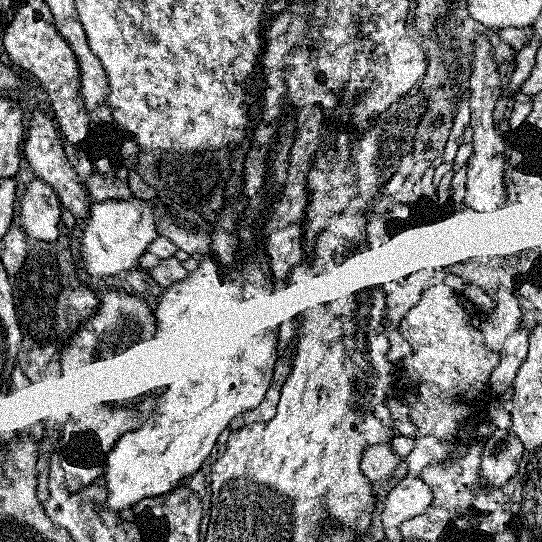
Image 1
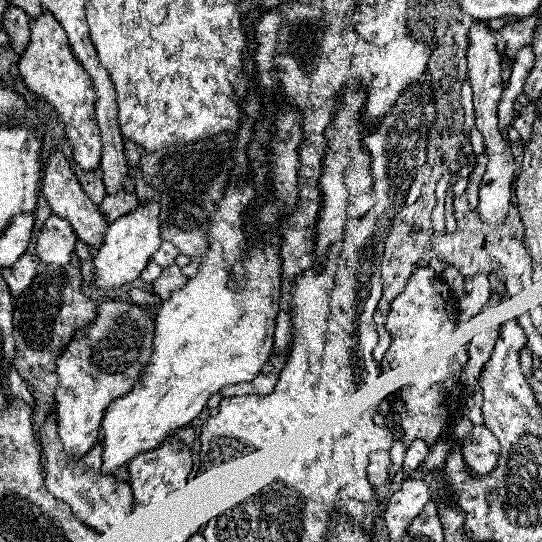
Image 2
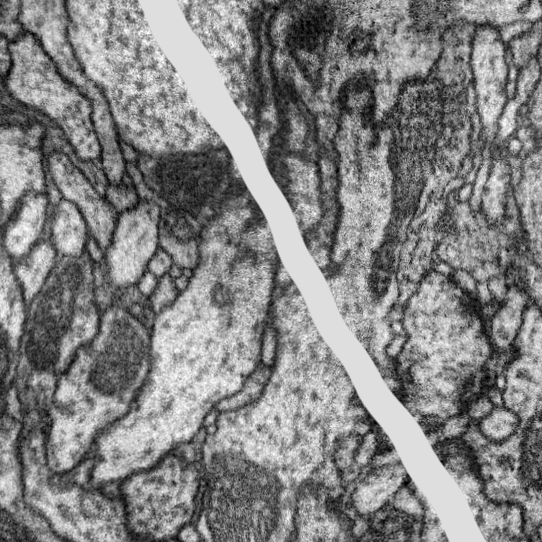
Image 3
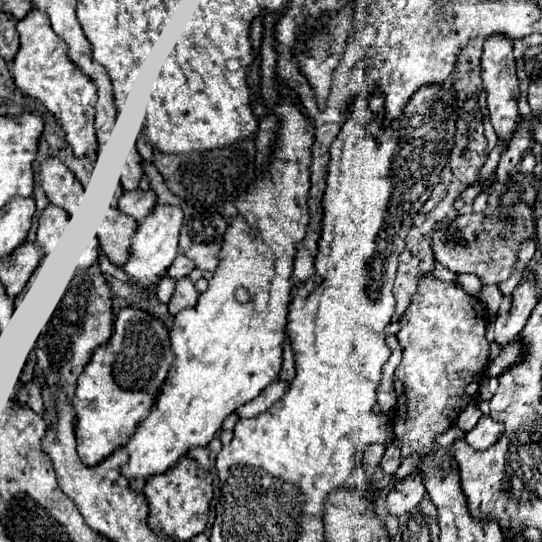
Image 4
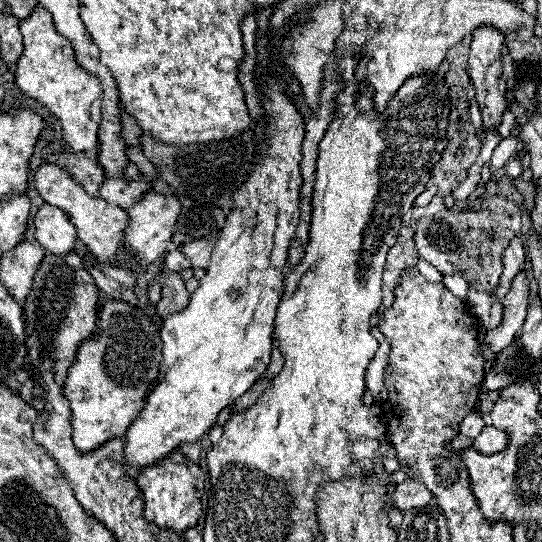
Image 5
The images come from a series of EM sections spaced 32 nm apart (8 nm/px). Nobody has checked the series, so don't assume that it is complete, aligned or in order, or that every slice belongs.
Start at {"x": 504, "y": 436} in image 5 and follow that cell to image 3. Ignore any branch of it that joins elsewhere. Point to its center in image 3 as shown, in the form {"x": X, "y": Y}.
{"x": 497, "y": 427}

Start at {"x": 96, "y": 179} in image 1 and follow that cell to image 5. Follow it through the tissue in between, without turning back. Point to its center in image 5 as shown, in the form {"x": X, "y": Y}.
{"x": 122, "y": 191}

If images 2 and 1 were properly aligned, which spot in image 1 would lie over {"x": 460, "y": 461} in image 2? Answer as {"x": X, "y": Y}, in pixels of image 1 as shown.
{"x": 477, "y": 467}

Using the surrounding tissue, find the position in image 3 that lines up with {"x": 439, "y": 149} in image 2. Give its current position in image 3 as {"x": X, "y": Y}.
{"x": 442, "y": 159}

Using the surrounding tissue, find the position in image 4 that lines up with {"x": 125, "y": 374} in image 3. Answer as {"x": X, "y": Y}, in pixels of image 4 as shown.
{"x": 143, "y": 374}

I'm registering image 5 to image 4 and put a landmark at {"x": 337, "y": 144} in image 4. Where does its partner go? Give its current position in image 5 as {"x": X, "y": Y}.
{"x": 327, "y": 140}

